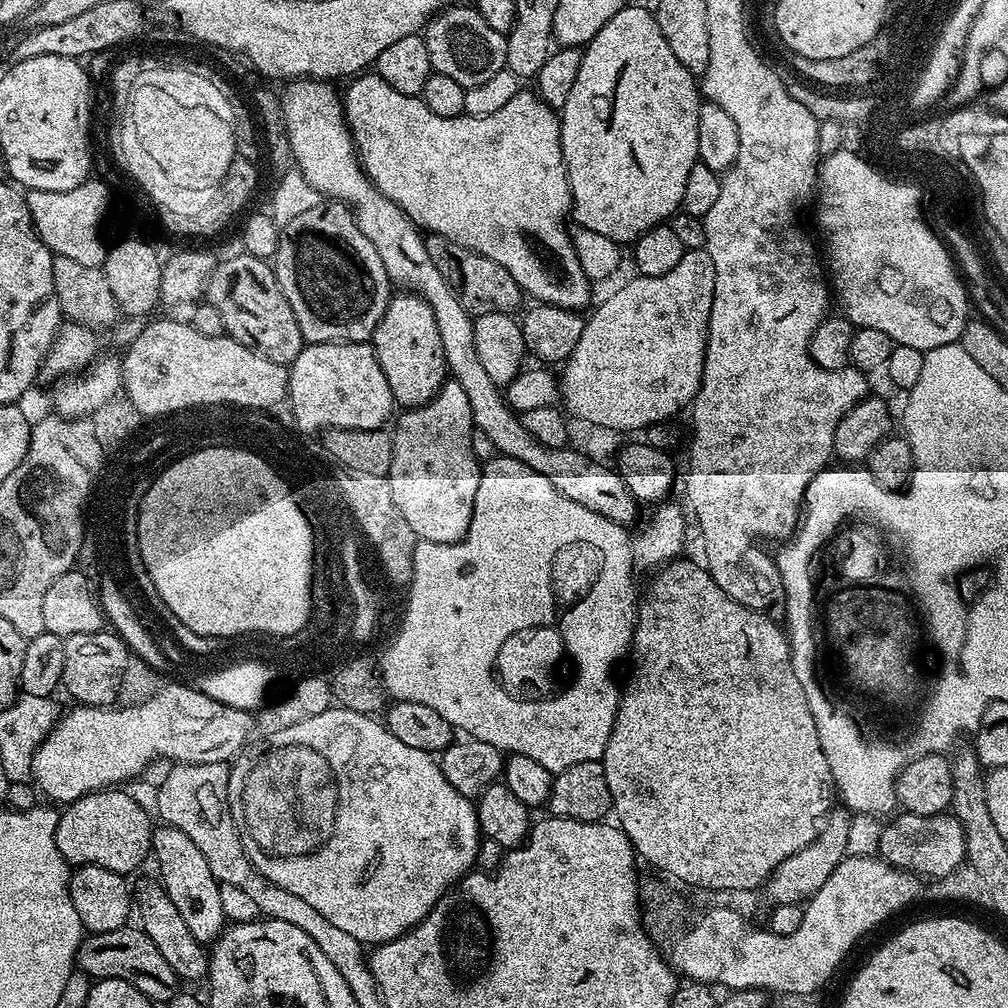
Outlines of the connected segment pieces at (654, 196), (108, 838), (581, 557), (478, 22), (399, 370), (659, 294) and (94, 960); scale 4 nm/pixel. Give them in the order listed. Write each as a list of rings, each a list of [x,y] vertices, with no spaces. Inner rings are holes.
[[[626,6],[594,34],[594,38],[583,49],[581,65],[578,69],[578,76],[570,89],[570,94],[562,111],[560,118],[560,145],[564,155],[564,169],[568,172],[568,185],[572,191],[572,206],[570,209],[571,219],[579,227],[586,230],[595,230],[598,234],[606,234],[606,238],[617,242],[634,242],[652,228],[657,228],[669,218],[677,215],[680,203],[682,202],[682,190],[686,190],[686,177],[690,170],[698,162],[698,114],[702,103],[702,92],[698,87],[697,77],[687,69],[670,50],[666,38],[662,38],[662,30],[658,30],[658,22],[651,11],[644,8],[632,8]]]
[[[113,786],[99,792],[87,792],[60,812],[56,827],[58,854],[69,866],[93,864],[111,872],[129,874],[152,850],[153,817],[128,792]]]
[[[499,454],[492,456],[480,469],[480,485],[478,486],[478,494],[474,498],[474,514],[464,539],[456,544],[439,544],[429,540],[422,540],[417,543],[414,550],[412,583],[406,588],[408,601],[404,604],[404,617],[401,618],[400,625],[397,626],[396,633],[393,634],[392,641],[388,644],[388,649],[381,654],[380,660],[378,659],[378,671],[380,677],[384,679],[385,693],[393,701],[422,702],[422,706],[430,706],[430,710],[442,714],[442,718],[446,718],[446,722],[450,722],[453,729],[460,731],[461,728],[464,731],[461,733],[465,737],[490,742],[490,746],[494,746],[502,754],[526,754],[526,758],[534,758],[534,762],[546,766],[546,770],[550,770],[553,774],[566,770],[578,762],[603,761],[606,742],[610,742],[610,734],[616,721],[616,711],[620,705],[622,691],[618,680],[616,684],[616,663],[623,656],[625,659],[629,655],[632,647],[632,632],[636,629],[638,588],[636,592],[636,576],[632,573],[632,540],[628,537],[628,532],[629,529],[625,525],[610,522],[610,518],[602,518],[600,512],[586,510],[586,506],[581,506],[580,503],[566,498],[566,494],[554,490],[554,485],[546,478],[542,478],[542,474],[530,470],[530,466],[522,466],[522,462],[509,456]],[[552,588],[558,588],[558,604],[564,604],[564,608],[570,608],[568,610],[568,624],[570,626],[574,624],[576,626],[574,632],[578,632],[582,636],[582,644],[578,644],[578,650],[574,650],[574,654],[568,648],[568,636],[566,636],[566,632],[560,630],[560,624],[558,624],[558,630],[554,630],[554,626],[538,626],[538,628],[528,626],[528,630],[522,626],[522,628],[514,630],[516,622],[522,620],[520,612],[526,608],[522,604],[528,604],[528,606],[536,604],[536,602],[538,604],[550,604],[552,602]],[[466,618],[468,618],[468,626],[472,626],[472,630],[468,630],[468,634],[462,632],[462,636],[460,636],[460,626],[466,624],[466,622],[462,622]],[[546,656],[558,656],[558,658],[568,660],[570,664],[580,666],[582,676],[578,676],[576,682],[572,684],[570,692],[558,700],[556,698],[554,700],[540,700],[540,694],[534,692],[534,688],[540,688],[540,678],[532,680],[530,674],[534,670],[534,662],[540,658],[546,658]]]
[[[475,7],[468,8],[448,8],[436,13],[427,24],[424,25],[423,38],[426,42],[426,54],[430,54],[430,62],[432,63],[433,72],[441,72],[446,74],[446,78],[454,78],[454,82],[458,82],[466,88],[474,86],[482,86],[482,82],[487,82],[489,78],[494,78],[494,74],[498,74],[506,66],[506,46],[508,41],[505,33],[493,30],[486,21],[483,20],[482,14],[478,14]]]
[[[408,294],[393,295],[370,343],[382,366],[382,374],[386,374],[386,382],[390,382],[392,399],[401,409],[421,408],[449,375],[438,326],[427,304],[419,298]]]
[[[704,248],[685,251],[682,262],[666,274],[633,277],[591,309],[592,317],[585,319],[582,338],[563,361],[564,373],[558,376],[559,399],[569,417],[586,418],[623,434],[671,421],[671,416],[691,405],[702,382],[710,306],[714,302],[714,262]]]
[[[125,926],[118,930],[85,935],[80,948],[76,951],[76,964],[79,971],[93,981],[118,978],[122,982],[130,982],[130,986],[142,990],[142,994],[146,994],[146,998],[153,1002],[171,1000],[182,984],[174,970],[170,970],[170,962],[162,958],[158,946],[150,942],[150,938],[139,926]]]

